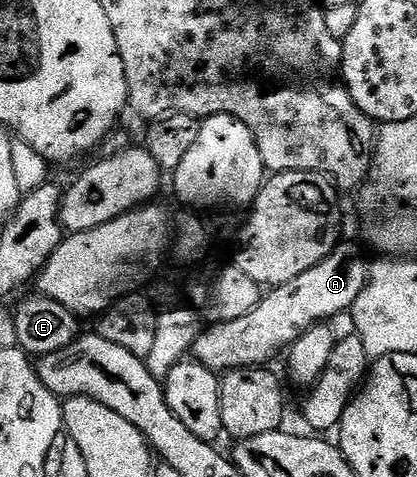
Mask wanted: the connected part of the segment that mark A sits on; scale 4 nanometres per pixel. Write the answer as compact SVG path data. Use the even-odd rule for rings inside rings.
M341 241L321 265L313 265L313 269L301 273L301 277L293 277L293 281L285 281L285 285L268 290L245 317L204 326L193 348L194 362L216 373L270 364L270 359L278 351L283 353L290 349L305 329L350 311L357 297L361 297L361 289L367 287L369 276L369 259L363 256L362 249L355 243Z

